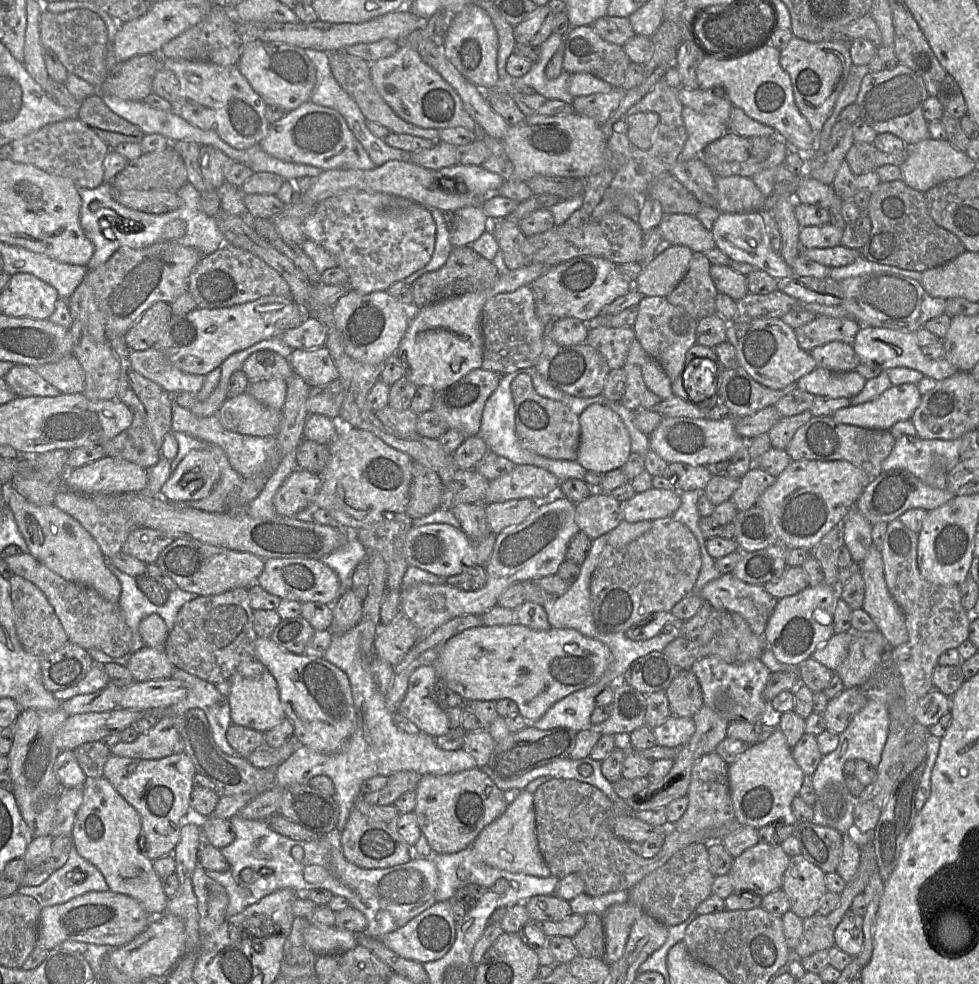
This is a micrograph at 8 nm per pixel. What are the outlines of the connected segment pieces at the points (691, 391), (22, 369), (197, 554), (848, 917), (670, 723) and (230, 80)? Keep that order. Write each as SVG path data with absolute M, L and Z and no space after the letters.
M717 355L714 361L703 358L693 359L683 373L683 386L691 399L690 403L697 403L709 399L714 394L718 372L721 371L723 374L724 370Z
M15 364L4 376L6 383L17 397L42 396L55 397L60 391L42 378L33 367Z
M177 538L163 549L156 565L183 591L210 596L236 588L249 588L263 572L265 560L248 552L238 552L196 539Z
M849 910L835 929L835 946L857 957L863 947L863 917Z
M670 716L665 722L652 730L657 745L680 748L690 740L695 729L693 718Z
M163 58L163 66L171 70L179 80L179 92L173 112L202 130L213 131L220 139L237 150L247 150L260 144L270 126L266 117L266 103L257 94L248 80L241 74L237 65L222 66L209 62L187 61Z

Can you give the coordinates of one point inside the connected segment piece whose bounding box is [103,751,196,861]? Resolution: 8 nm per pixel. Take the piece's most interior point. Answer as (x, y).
(159, 790)

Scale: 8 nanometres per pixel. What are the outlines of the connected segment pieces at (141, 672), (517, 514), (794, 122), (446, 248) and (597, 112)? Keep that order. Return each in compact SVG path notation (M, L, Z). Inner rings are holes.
M144 646L135 652L126 667L134 682L169 679L176 668L168 659L164 648Z
M521 498L486 504L486 519L491 533L497 535L505 528L523 522L538 503Z
M768 44L765 47L734 60L720 60L704 57L696 69L700 89L718 89L721 96L726 95L733 106L741 108L750 118L774 129L777 138L783 140L790 149L797 150L805 156L817 147L817 136L808 120L801 114L794 101L792 83L789 74L780 65L780 49Z
M438 210L432 211L431 216L436 225L435 247L430 261L421 269L412 273L402 281L411 286L411 284L420 276L427 272L432 272L444 265L453 248L449 240L449 216L448 214Z
M614 87L608 93L575 97L572 106L577 114L592 118L599 125L603 125L618 108L624 94L621 87Z

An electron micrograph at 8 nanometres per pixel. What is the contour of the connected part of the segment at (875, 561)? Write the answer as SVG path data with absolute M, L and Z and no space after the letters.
M873 544L861 562L860 570L865 582L862 608L886 638L889 648L905 643L909 637L905 617L887 588L881 551Z

